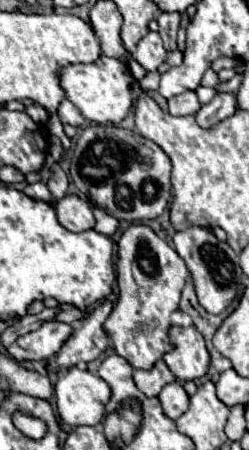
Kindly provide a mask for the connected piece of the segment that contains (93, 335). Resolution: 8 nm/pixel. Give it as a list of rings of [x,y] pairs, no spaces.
[[[103,301],[89,313],[65,341],[63,349],[49,361],[49,371],[65,371],[79,361],[87,363],[109,347],[109,335],[103,329],[105,319],[113,311],[113,301]]]

